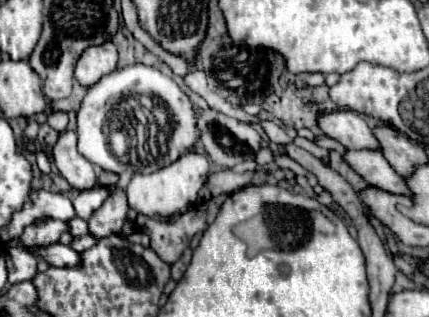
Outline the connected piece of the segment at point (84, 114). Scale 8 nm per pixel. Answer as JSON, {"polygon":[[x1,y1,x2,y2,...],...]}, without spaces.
{"polygon":[[144,64,126,66,126,68,120,68,120,70,106,74,100,82,90,86,88,94,82,100,82,106,78,110,78,150,86,160,100,166,102,170,116,172,116,174,126,170,124,164,120,162,120,158,110,150,108,134,106,134,106,114,112,108,112,104,118,104,120,100,124,100,128,96,136,96,136,94,154,96,154,98,160,98,164,102,164,106,170,114,170,120,174,124,172,134,168,138,168,148,172,148,172,152,168,152,170,158,174,158,176,154,182,156,184,152,194,150,194,146,198,142,198,124,196,124,194,106,192,106,190,98,178,88,178,84,170,76,166,76,160,70,154,70,150,66,144,66]]}

